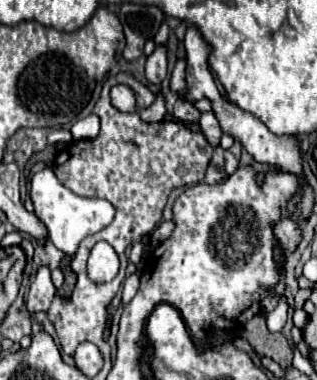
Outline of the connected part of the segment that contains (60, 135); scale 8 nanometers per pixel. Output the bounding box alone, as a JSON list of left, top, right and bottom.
[48,128,73,145]

